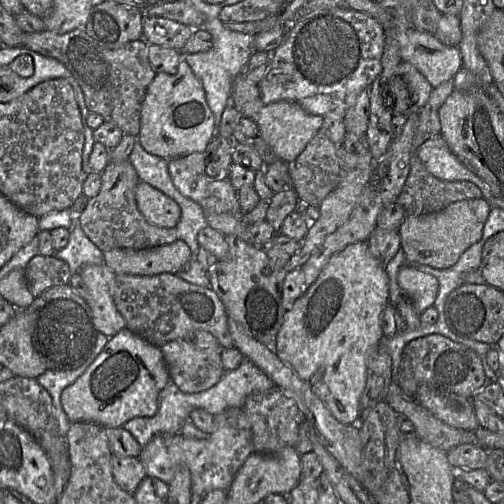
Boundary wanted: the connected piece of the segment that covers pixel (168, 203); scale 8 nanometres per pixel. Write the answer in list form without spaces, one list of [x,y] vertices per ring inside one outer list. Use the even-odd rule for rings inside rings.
[[[138,182],[135,200],[146,221],[155,226],[175,228],[181,218],[181,208],[178,203],[148,183]]]

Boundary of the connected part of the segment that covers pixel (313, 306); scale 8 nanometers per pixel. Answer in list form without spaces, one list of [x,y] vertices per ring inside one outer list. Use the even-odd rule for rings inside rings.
[[[362,241],[348,245],[332,256],[316,281],[284,315],[274,352],[310,386],[333,417],[342,424],[357,425],[359,422],[367,363],[384,338],[381,318],[388,304],[389,278],[385,266],[371,255],[368,242]]]

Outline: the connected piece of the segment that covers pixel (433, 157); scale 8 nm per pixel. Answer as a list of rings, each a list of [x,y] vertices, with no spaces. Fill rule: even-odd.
[[[441,134],[422,143],[417,154],[426,169],[436,178],[445,181],[469,181],[482,192],[483,199],[492,196],[489,186],[452,153]]]

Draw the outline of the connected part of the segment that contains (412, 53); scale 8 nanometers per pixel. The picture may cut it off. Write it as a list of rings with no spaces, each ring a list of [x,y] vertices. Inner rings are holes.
[[[405,27],[396,29],[396,38],[402,61],[414,65],[433,88],[454,79],[462,68],[460,49],[443,44],[431,33]]]

